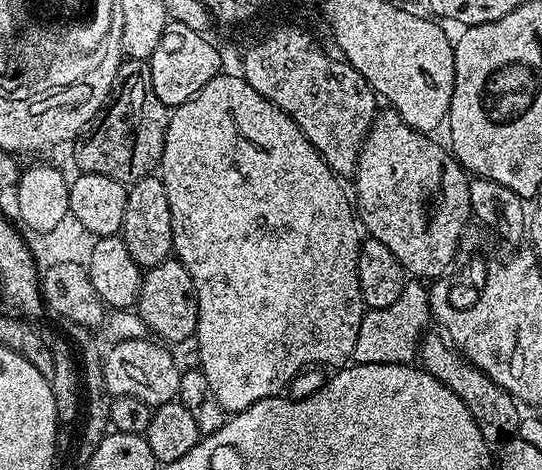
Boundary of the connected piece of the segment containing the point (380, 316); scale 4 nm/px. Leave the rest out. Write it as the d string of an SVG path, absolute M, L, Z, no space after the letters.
M409 279L402 288L400 298L392 306L364 312L361 330L354 347L354 362L412 364L416 360L419 342L422 341L428 328L427 321L431 316L430 292L426 284L417 279Z

